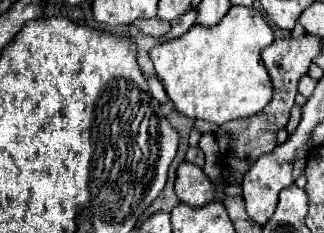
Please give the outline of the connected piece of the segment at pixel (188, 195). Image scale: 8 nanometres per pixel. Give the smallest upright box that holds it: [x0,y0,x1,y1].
[175,162,217,208]

